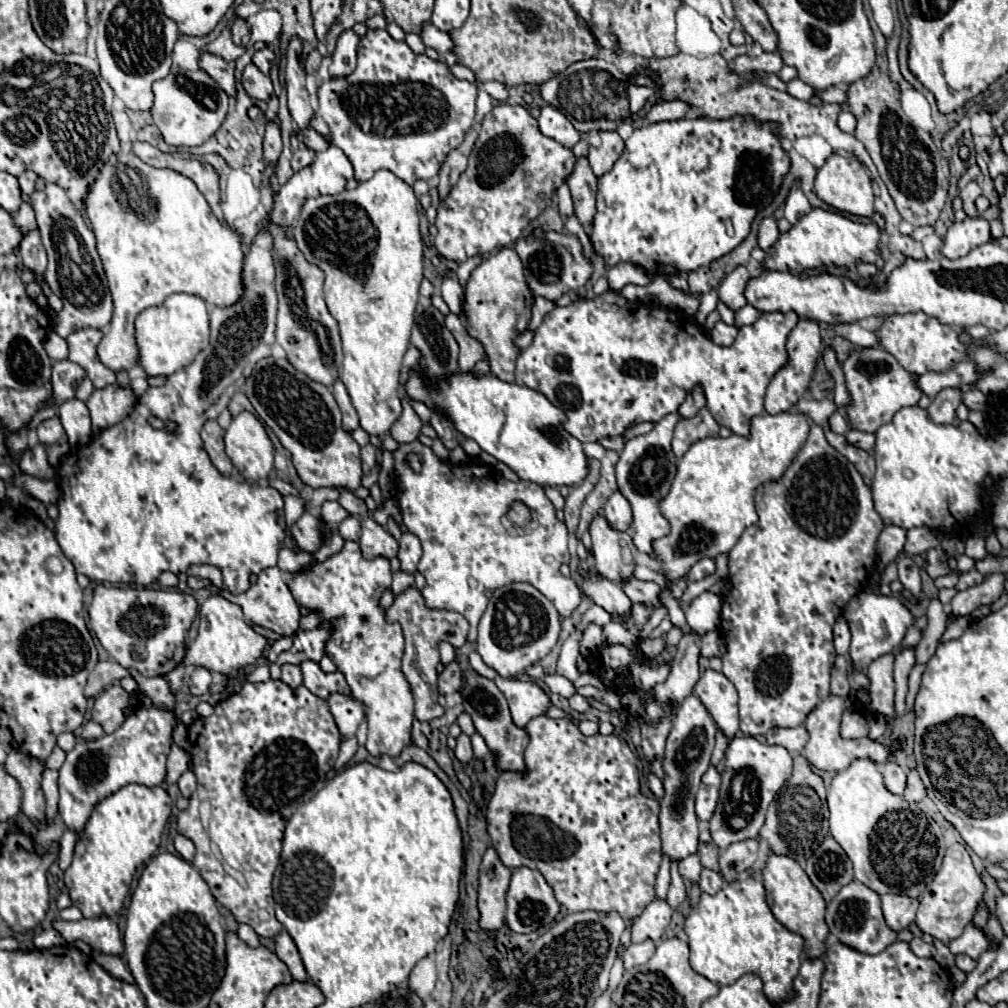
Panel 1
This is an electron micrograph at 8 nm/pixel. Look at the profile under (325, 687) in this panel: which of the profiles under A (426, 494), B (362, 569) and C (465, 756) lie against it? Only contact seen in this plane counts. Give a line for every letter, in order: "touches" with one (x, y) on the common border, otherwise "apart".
A: apart
B: touches (345, 681)
C: apart

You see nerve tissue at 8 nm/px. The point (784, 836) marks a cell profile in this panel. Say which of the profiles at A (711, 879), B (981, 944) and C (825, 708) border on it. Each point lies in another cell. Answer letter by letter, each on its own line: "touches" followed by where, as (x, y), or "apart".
A: apart
B: apart
C: touches (806, 759)

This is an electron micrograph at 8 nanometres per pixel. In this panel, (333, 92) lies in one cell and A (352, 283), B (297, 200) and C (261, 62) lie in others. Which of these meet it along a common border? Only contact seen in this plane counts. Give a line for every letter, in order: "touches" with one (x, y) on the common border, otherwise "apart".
A: touches (391, 173)
B: touches (345, 155)
C: apart

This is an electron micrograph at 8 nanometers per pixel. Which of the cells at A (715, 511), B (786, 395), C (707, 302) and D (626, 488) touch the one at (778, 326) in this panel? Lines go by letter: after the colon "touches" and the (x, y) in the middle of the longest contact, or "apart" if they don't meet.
A: touches (749, 428)
B: touches (781, 368)
C: touches (696, 323)
D: touches (665, 416)

